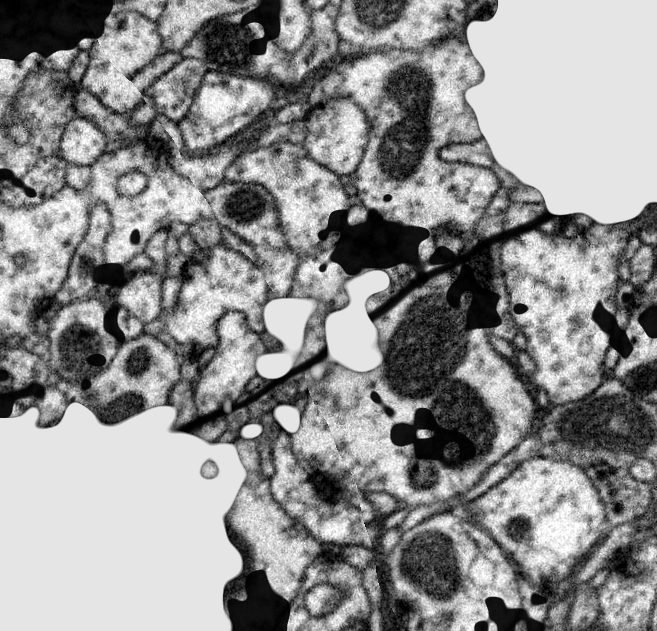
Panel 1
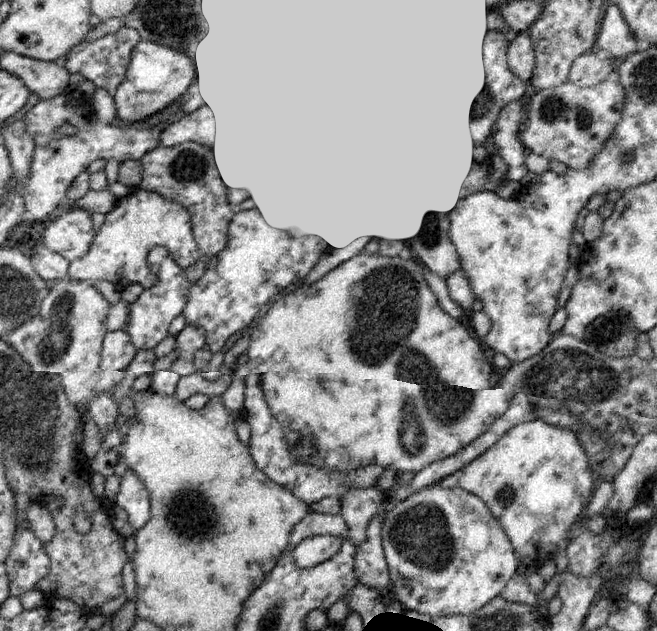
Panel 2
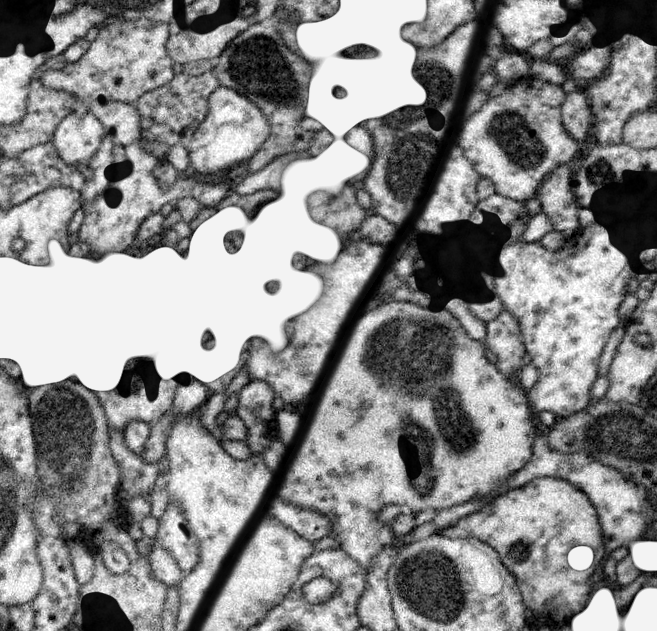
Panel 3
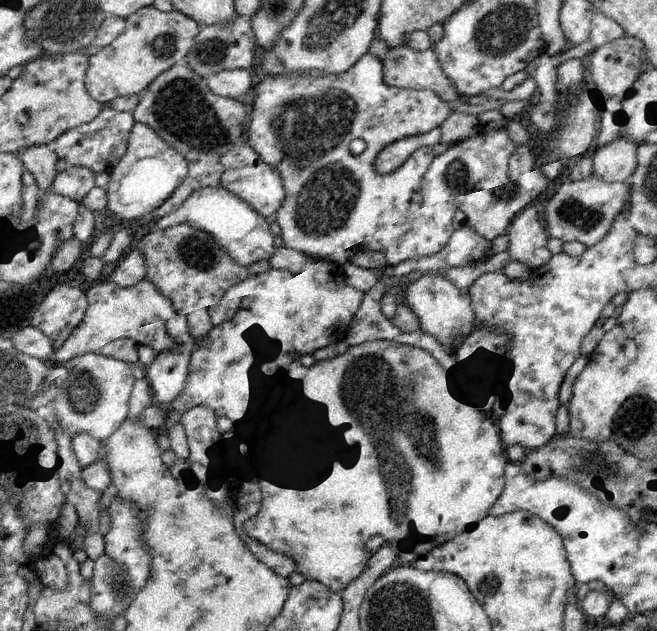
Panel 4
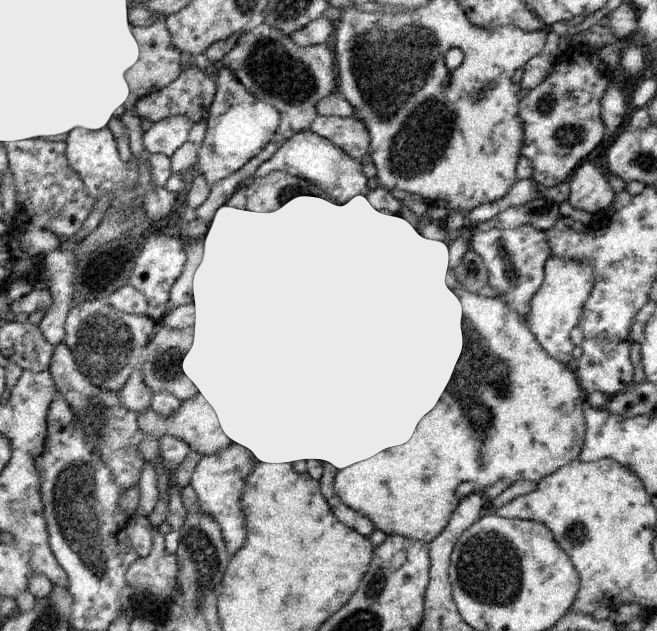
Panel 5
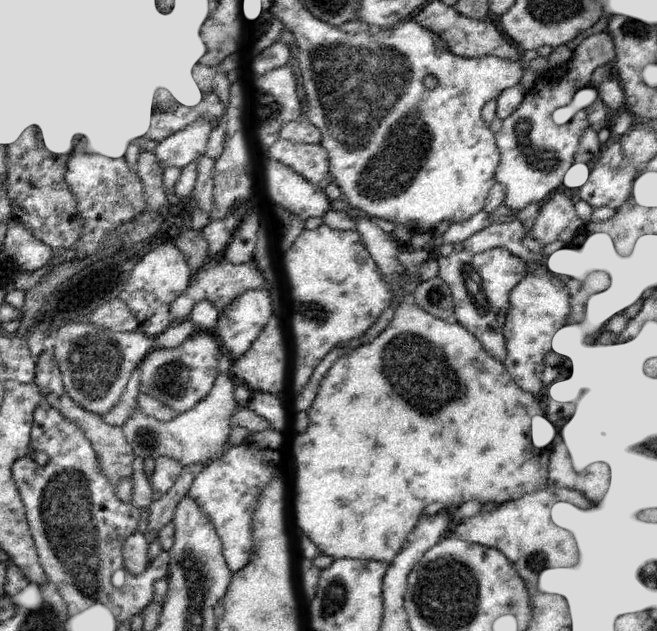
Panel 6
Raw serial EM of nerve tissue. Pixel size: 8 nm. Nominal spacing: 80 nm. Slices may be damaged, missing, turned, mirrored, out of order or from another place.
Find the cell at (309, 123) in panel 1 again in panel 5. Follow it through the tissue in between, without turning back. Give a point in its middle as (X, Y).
(349, 134)

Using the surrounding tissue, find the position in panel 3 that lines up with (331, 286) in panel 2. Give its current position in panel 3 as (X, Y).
(368, 328)

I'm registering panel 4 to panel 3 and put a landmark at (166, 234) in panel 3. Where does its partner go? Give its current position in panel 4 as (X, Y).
(84, 271)

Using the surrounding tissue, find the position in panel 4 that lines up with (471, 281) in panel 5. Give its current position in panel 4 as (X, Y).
(400, 330)

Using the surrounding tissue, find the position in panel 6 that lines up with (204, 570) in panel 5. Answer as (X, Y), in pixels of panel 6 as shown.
(197, 586)

